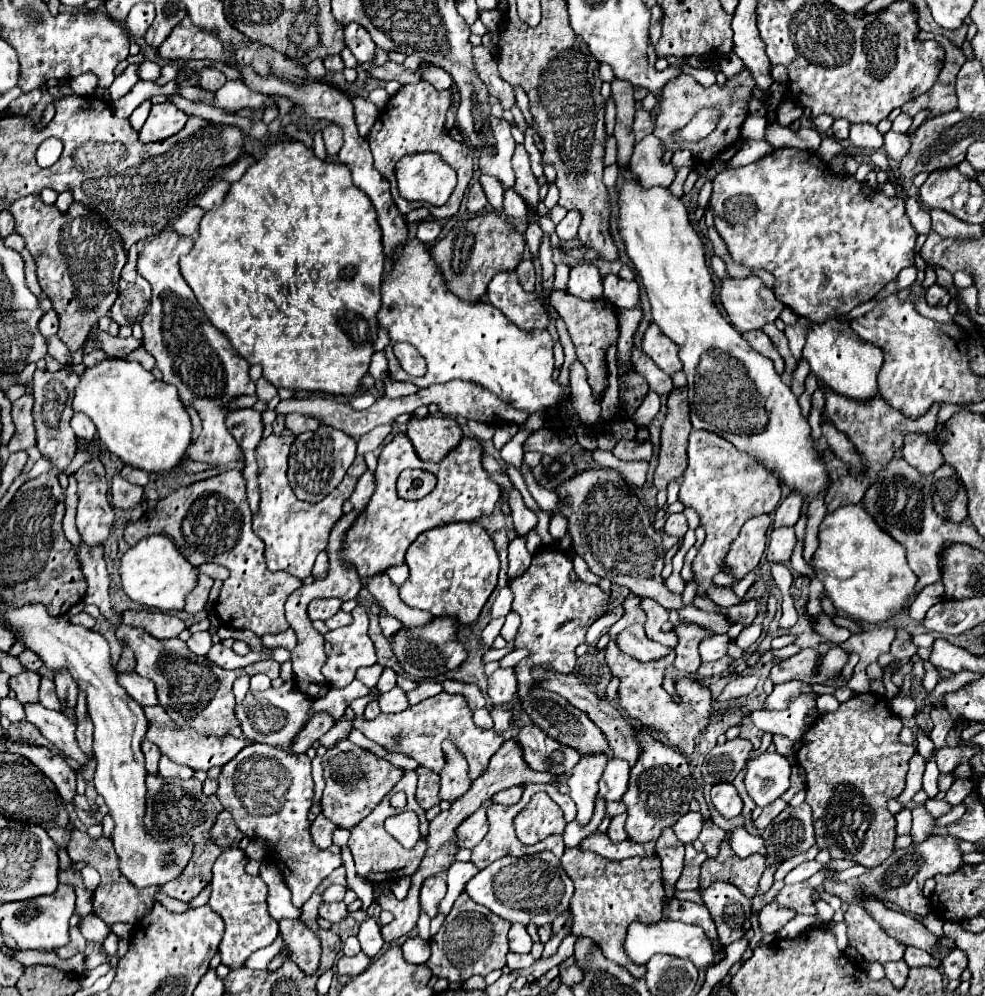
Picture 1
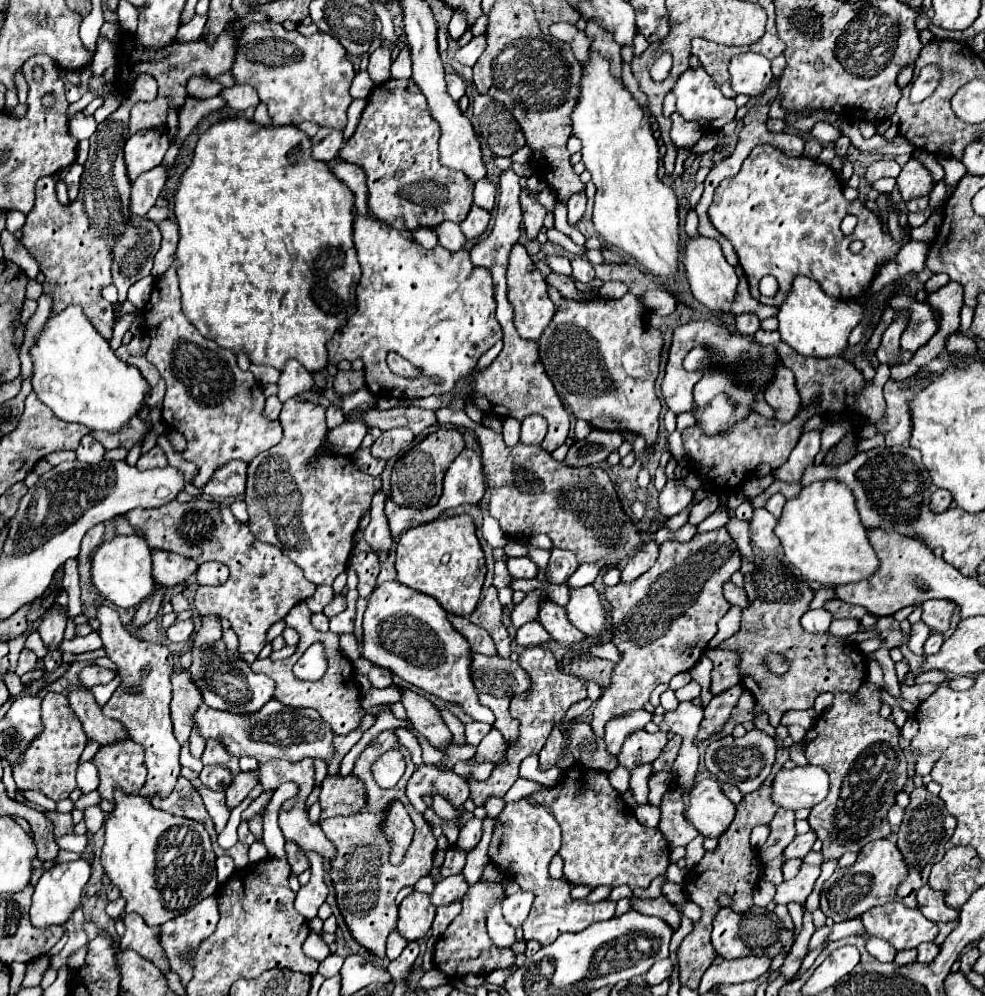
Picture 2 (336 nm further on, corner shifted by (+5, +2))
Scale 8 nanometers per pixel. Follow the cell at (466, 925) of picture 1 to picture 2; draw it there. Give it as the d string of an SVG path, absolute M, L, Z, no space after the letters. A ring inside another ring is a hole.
M478 881L470 885L462 899L462 913L448 925L444 935L434 945L434 965L446 973L448 979L462 979L464 975L488 975L494 969L510 969L516 963L516 955L512 949L498 949L492 945L486 933L486 913L490 905L504 901L504 889L496 881ZM494 949L496 949L496 963L494 963Z

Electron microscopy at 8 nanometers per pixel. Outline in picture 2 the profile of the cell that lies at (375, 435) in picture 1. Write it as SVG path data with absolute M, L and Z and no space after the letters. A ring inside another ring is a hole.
M390 429L390 431L384 431L370 449L374 457L390 459L398 455L398 451L402 451L412 439L414 439L414 433L410 429Z

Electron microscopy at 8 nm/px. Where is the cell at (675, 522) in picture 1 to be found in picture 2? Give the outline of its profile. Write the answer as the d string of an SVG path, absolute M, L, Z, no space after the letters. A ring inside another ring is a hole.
M680 479L668 481L664 491L660 493L660 501L658 501L660 507L658 507L658 511L664 517L672 517L672 515L684 511L688 507L688 503L692 501L692 497L694 497L694 491L686 489Z

